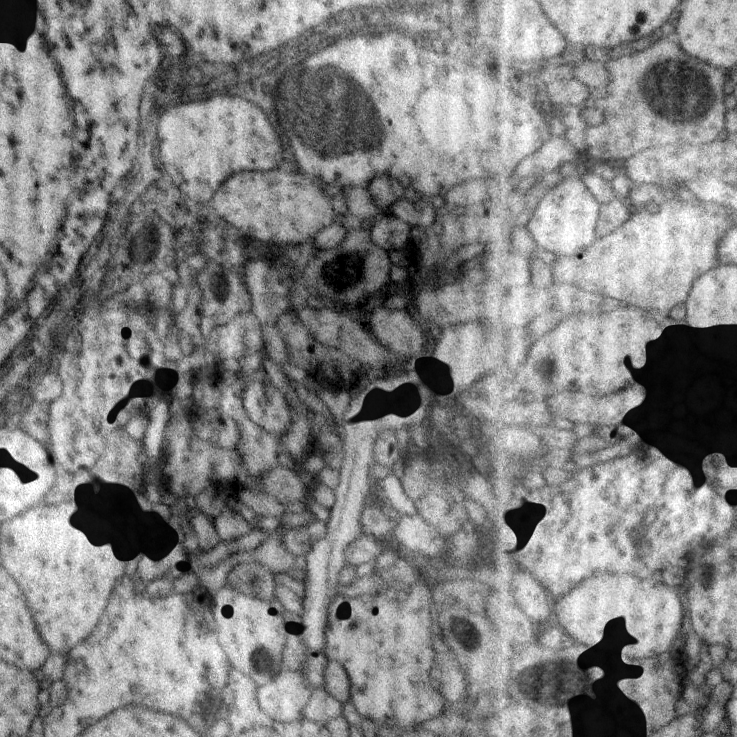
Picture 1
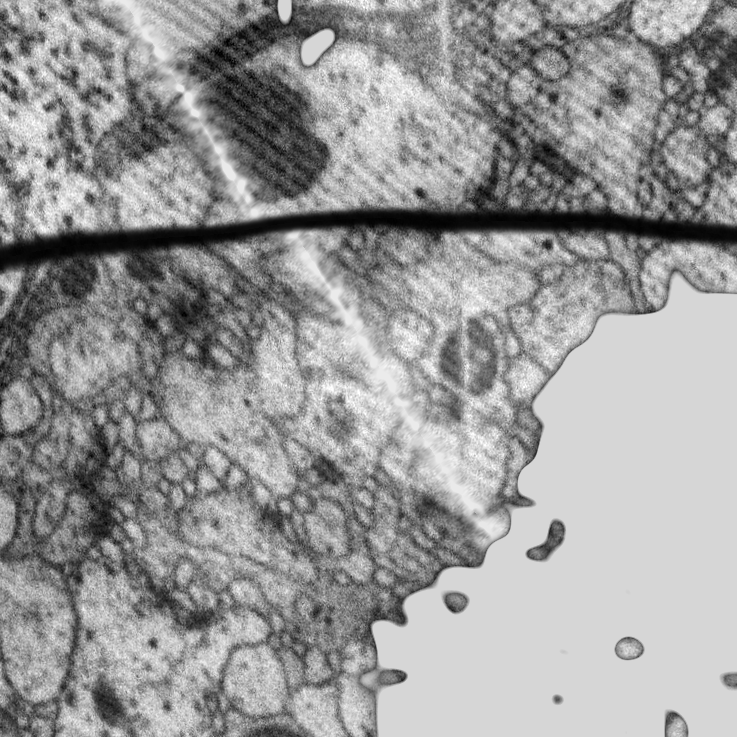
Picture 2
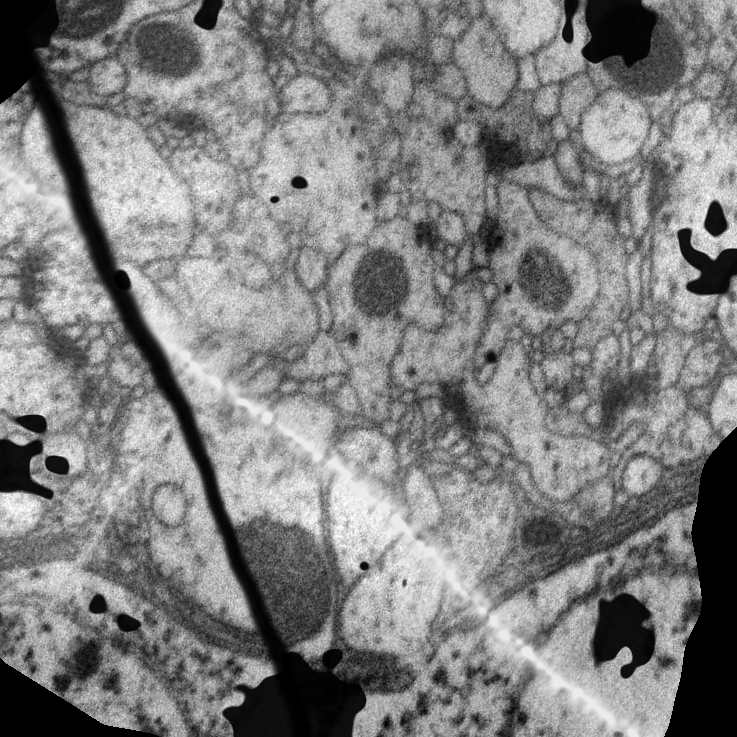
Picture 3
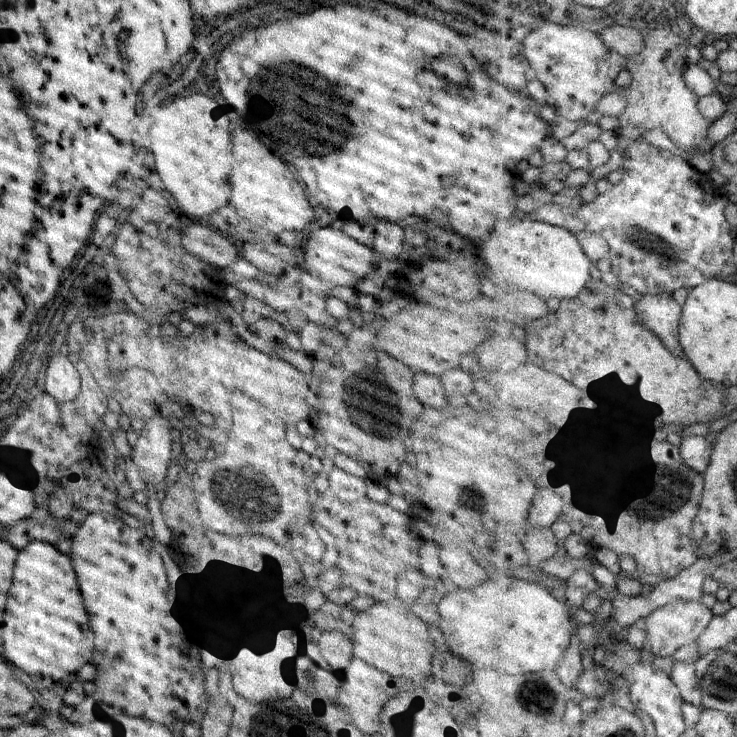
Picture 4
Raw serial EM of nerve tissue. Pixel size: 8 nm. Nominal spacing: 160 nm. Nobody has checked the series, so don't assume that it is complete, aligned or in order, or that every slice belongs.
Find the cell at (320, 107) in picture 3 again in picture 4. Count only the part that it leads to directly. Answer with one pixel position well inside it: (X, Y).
(547, 508)

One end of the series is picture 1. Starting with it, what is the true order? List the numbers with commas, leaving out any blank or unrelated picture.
1, 2, 3, 4

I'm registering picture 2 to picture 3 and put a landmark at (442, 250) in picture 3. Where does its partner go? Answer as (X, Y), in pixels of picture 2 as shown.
(315, 482)

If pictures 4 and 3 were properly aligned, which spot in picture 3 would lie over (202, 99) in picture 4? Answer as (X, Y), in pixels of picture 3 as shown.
(356, 644)

